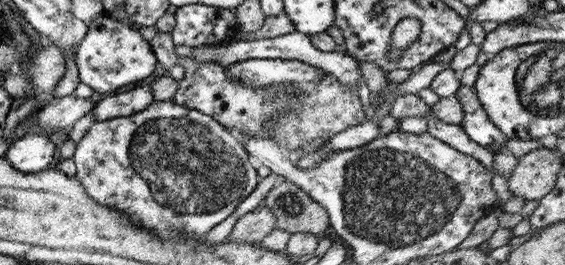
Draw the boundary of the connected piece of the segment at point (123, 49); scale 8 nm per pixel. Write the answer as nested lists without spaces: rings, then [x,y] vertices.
[[[104,16],[86,23],[87,30],[75,49],[75,65],[80,83],[88,85],[98,95],[133,87],[137,81],[153,72],[155,55],[149,42],[126,23]]]

